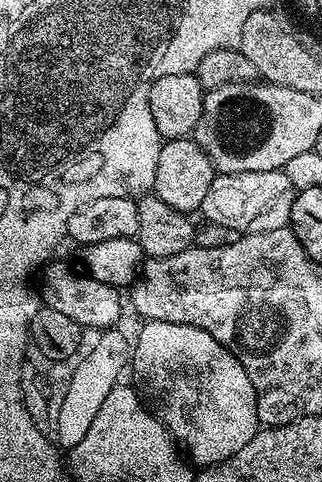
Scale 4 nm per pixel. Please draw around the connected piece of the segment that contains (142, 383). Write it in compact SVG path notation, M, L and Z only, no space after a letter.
M152 320L143 322L132 351L130 371L136 377L135 384L153 401L158 420L167 422L167 413L174 414L174 425L169 426L169 434L178 437L185 452L197 460L224 463L252 441L260 430L257 393L245 367L228 347L197 326Z

